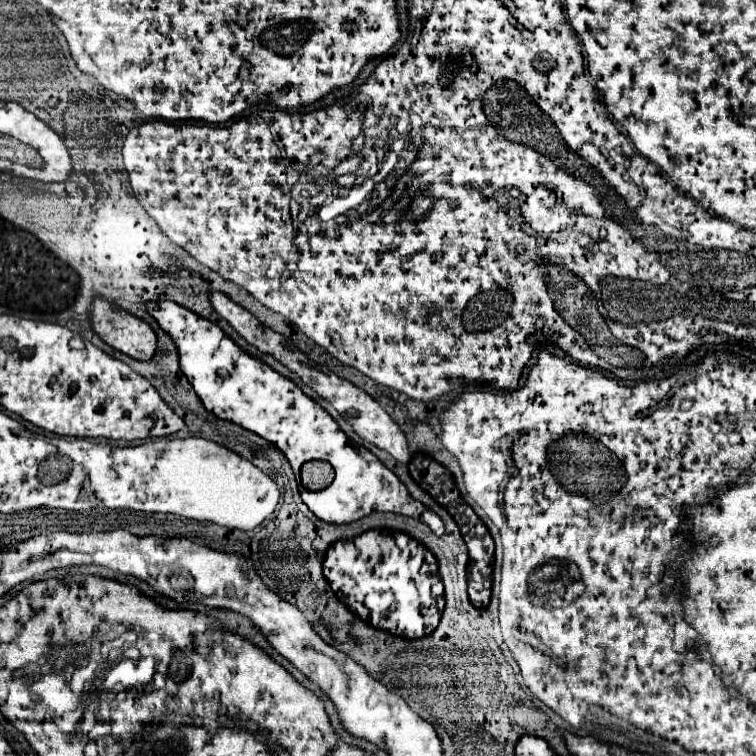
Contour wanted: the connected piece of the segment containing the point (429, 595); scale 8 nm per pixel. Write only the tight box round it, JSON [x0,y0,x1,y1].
[324,530,444,638]

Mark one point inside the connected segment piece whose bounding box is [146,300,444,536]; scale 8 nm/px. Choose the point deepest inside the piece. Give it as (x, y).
(232, 385)

